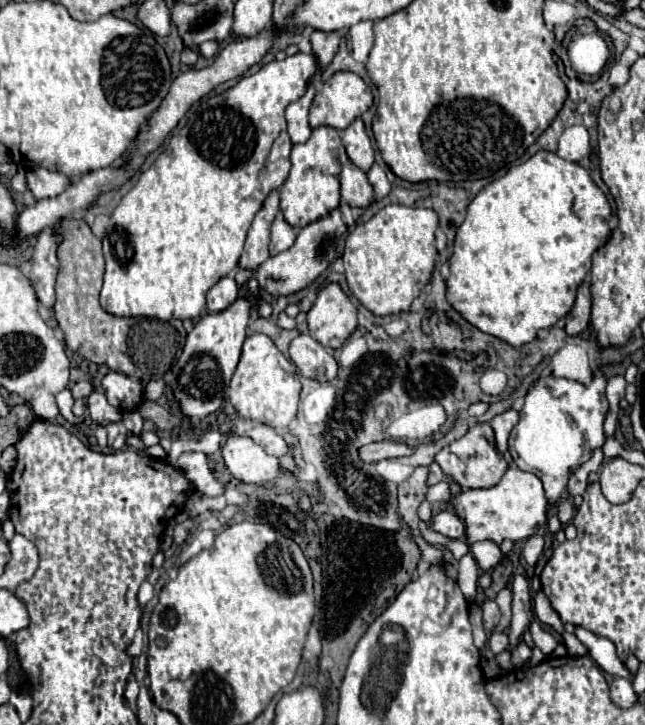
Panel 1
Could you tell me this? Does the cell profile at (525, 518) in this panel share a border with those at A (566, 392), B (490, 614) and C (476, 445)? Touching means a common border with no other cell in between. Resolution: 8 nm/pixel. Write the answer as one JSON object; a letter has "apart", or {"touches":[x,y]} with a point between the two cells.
{"A":{"touches":[538,478]},"B":"apart","C":{"touches":[490,486]}}

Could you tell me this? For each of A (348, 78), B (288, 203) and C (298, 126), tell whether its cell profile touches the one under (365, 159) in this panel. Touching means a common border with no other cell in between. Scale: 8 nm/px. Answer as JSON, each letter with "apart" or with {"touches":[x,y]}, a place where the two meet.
{"A":{"touches":[350,124]},"B":{"touches":[343,145]},"C":"apart"}

